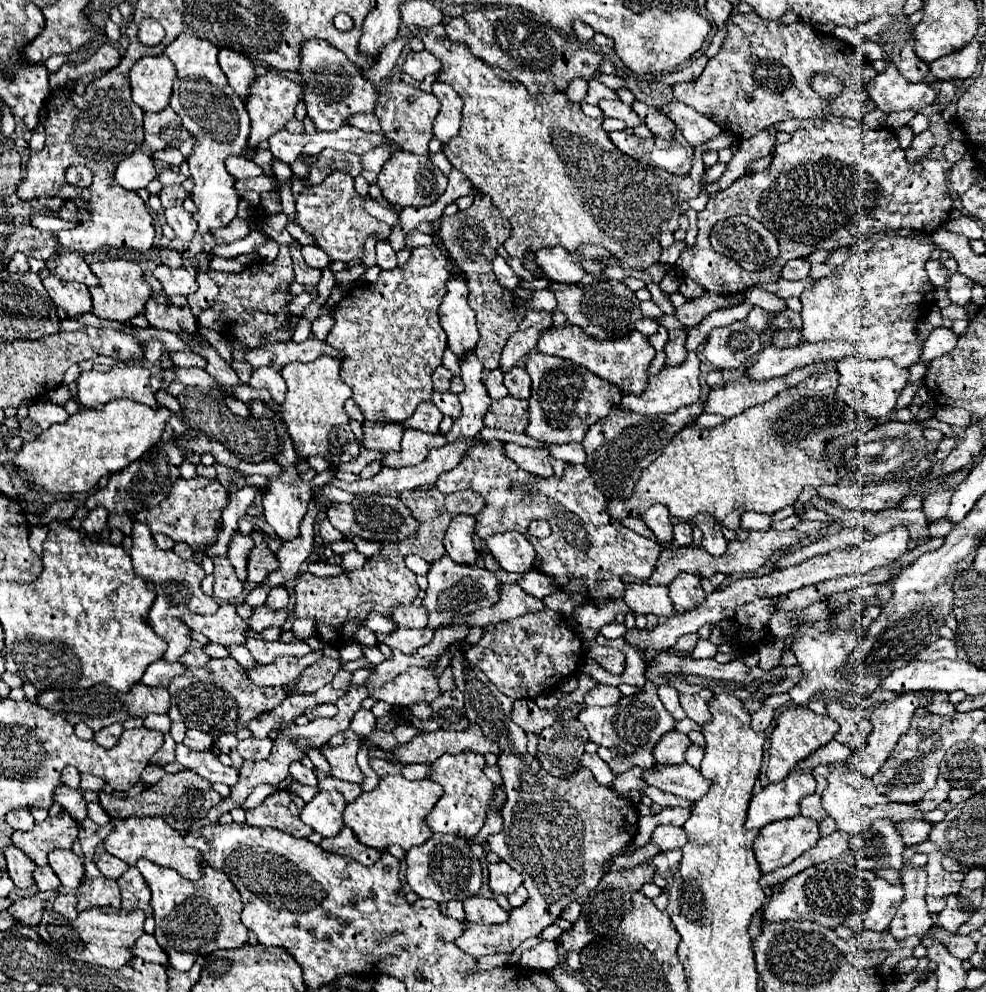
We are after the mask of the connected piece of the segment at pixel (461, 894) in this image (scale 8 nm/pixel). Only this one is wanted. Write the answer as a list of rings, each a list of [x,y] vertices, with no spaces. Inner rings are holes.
[[[433,834],[423,846],[411,848],[407,852],[407,882],[413,888],[413,892],[419,898],[431,898],[435,902],[449,902],[449,900],[465,900],[469,896],[475,896],[483,882],[483,870],[481,862],[471,854],[469,842],[457,834]]]

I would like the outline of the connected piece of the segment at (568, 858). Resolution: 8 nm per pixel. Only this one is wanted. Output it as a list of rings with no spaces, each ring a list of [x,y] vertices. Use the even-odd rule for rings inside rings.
[[[455,650],[455,658],[451,660],[451,670],[455,674],[455,684],[465,696],[465,710],[469,722],[475,722],[481,726],[483,734],[487,738],[495,738],[501,746],[499,754],[499,768],[503,774],[503,790],[507,796],[507,802],[503,804],[501,816],[503,816],[503,830],[499,834],[487,836],[489,850],[495,852],[503,862],[507,862],[511,868],[515,868],[523,876],[523,884],[529,892],[529,900],[521,908],[513,908],[509,914],[509,920],[499,926],[487,926],[487,924],[469,924],[465,922],[465,932],[461,938],[457,938],[457,946],[473,956],[485,956],[485,954],[509,954],[513,952],[521,942],[525,942],[531,936],[539,936],[539,932],[547,926],[551,926],[563,912],[563,908],[569,902],[585,902],[589,898],[589,892],[599,884],[603,876],[603,860],[607,860],[611,854],[617,854],[619,850],[627,848],[637,832],[637,810],[635,804],[629,800],[631,790],[645,790],[647,784],[641,780],[643,770],[631,768],[629,772],[623,772],[615,778],[613,786],[601,786],[595,782],[591,770],[583,768],[579,770],[571,780],[561,780],[553,774],[539,774],[541,764],[537,758],[533,758],[527,752],[527,736],[525,730],[521,730],[511,720],[511,706],[513,700],[507,698],[503,692],[499,692],[481,670],[475,670],[461,652]]]

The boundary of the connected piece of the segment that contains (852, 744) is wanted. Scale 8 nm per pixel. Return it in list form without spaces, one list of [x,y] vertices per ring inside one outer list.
[[[829,702],[827,704],[827,716],[831,716],[841,726],[839,732],[835,734],[837,742],[849,746],[853,750],[853,754],[867,748],[867,738],[873,730],[873,726],[867,718],[863,718],[853,708],[841,706],[839,702]]]

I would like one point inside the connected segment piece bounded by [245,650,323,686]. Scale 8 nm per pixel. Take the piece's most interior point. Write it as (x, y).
(280, 671)

